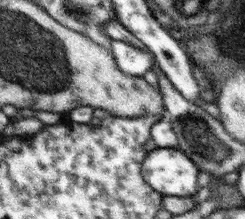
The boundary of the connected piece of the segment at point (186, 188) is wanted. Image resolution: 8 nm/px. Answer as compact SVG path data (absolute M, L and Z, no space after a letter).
M155 148L147 155L142 174L152 188L164 197L194 196L198 169L194 160L176 148Z

